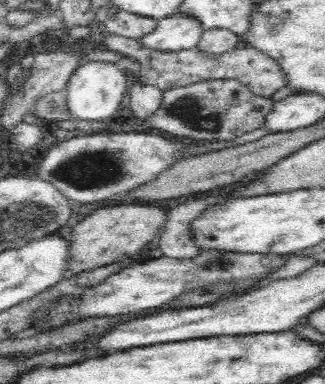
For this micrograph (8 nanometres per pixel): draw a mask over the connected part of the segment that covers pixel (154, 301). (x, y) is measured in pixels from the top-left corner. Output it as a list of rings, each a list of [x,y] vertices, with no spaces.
[[[199,249],[198,255],[188,259],[174,259],[160,255],[144,261],[134,262],[127,268],[113,273],[102,283],[88,288],[78,298],[64,296],[58,303],[48,307],[48,315],[38,318],[34,325],[42,329],[62,326],[66,321],[90,317],[115,317],[139,314],[142,311],[154,311],[160,306],[173,302],[179,295],[188,293],[194,288],[216,282],[239,282],[265,277],[277,271],[286,262],[285,255],[278,253],[238,253],[223,249]]]

